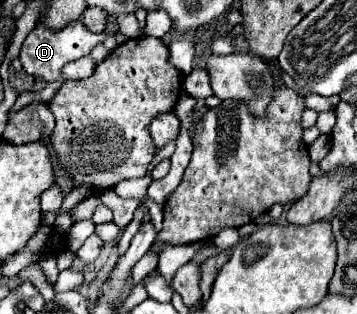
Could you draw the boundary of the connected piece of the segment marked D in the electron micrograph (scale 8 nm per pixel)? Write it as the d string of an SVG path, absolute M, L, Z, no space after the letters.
M79 20L77 22L71 22L67 24L63 30L59 32L51 32L47 30L43 24L37 24L31 34L27 36L27 40L23 42L21 46L21 64L25 68L25 72L31 72L33 76L39 76L43 78L45 82L55 82L61 78L61 70L67 62L71 60L77 60L79 56L87 56L91 52L91 48L99 42L105 42L107 40L107 32L101 32L101 34L93 34L89 32Z

